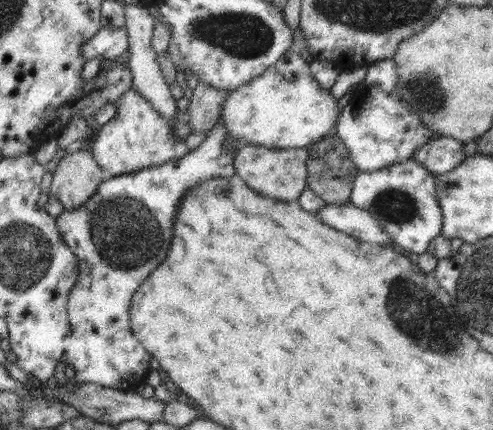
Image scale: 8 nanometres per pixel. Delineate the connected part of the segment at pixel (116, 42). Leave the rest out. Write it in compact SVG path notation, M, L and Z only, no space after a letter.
M100 27L90 41L84 43L82 54L84 59L116 59L127 53L128 38L124 27L109 29Z

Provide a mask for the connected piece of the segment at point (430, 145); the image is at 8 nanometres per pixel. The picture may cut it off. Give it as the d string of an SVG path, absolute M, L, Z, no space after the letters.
M441 136L421 146L410 158L433 175L454 170L465 158L464 144L452 137Z

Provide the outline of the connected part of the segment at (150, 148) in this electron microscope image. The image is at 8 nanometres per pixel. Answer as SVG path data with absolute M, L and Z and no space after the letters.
M130 87L115 102L116 115L91 136L95 161L113 176L131 173L149 166L182 158L191 149L178 142L169 122L134 87Z

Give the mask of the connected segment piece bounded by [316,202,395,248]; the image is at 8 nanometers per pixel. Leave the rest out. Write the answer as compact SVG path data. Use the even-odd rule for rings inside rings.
M352 203L341 205L325 204L316 214L328 226L341 233L350 234L362 242L395 247L391 236L370 212L354 206Z

